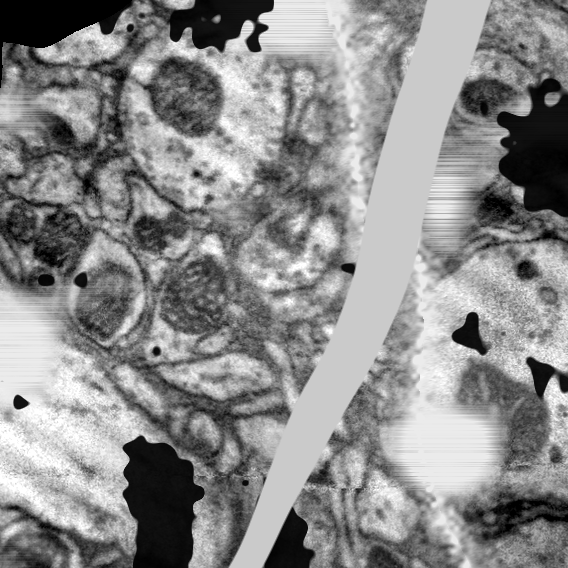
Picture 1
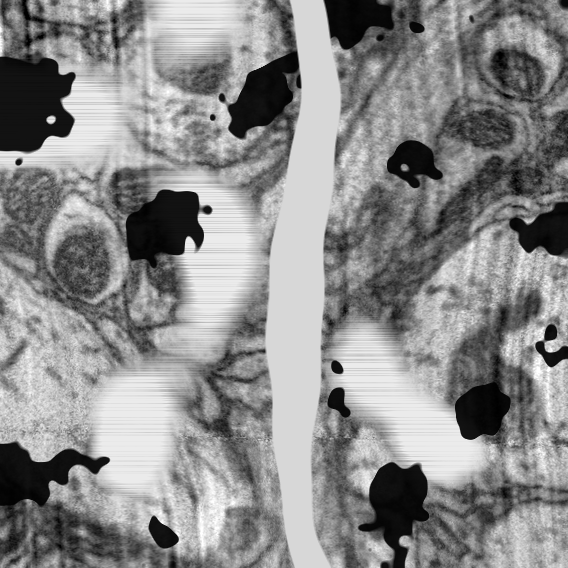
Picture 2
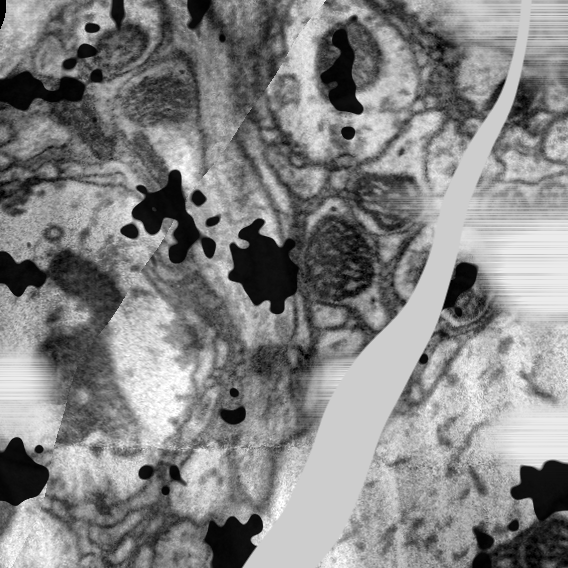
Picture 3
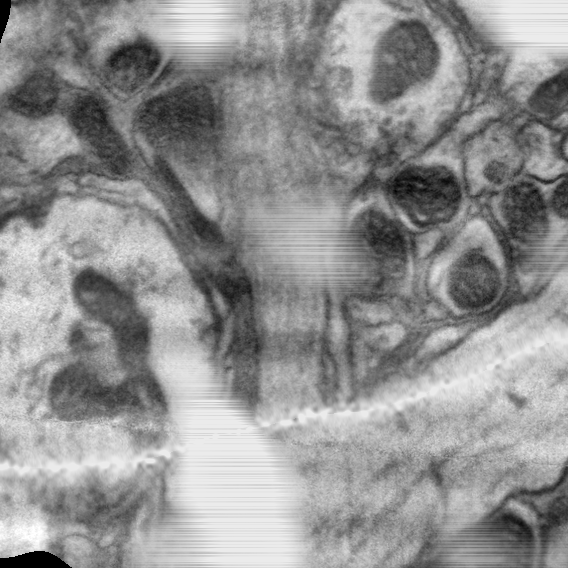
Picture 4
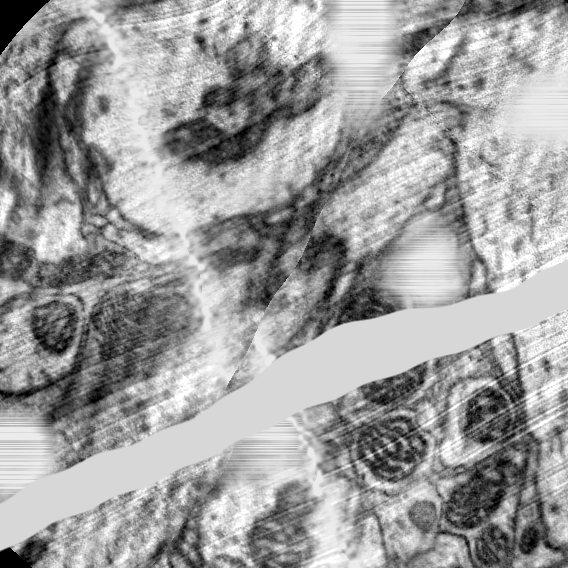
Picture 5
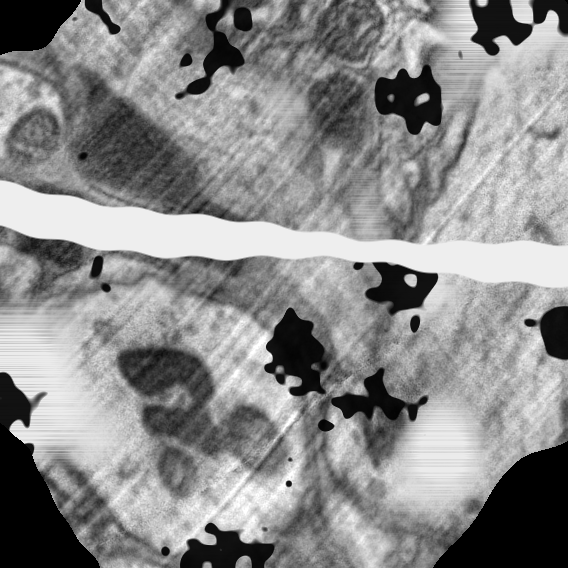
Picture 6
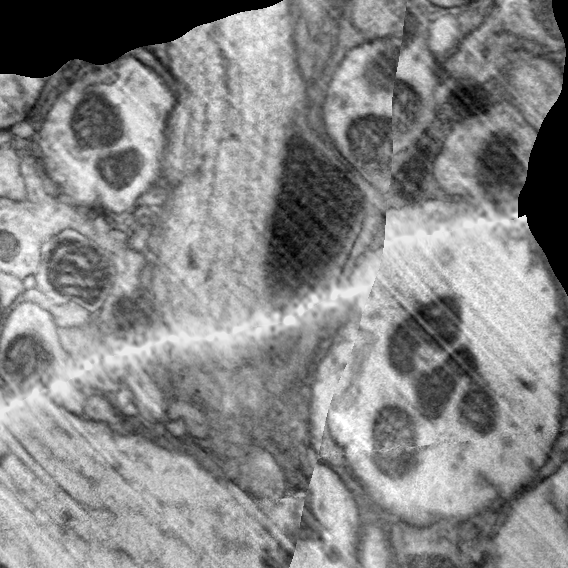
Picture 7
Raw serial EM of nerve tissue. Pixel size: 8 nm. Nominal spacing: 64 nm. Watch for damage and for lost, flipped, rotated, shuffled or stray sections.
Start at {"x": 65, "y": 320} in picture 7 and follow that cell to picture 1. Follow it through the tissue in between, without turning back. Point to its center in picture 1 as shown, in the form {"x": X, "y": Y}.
{"x": 156, "y": 271}

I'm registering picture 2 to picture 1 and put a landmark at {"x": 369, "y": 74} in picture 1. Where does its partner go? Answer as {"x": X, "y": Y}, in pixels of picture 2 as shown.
{"x": 437, "y": 60}

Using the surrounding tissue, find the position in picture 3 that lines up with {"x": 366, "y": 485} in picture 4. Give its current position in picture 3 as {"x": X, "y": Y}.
{"x": 417, "y": 502}

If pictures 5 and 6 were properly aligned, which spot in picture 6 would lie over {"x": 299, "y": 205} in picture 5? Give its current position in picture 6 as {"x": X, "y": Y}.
{"x": 262, "y": 308}

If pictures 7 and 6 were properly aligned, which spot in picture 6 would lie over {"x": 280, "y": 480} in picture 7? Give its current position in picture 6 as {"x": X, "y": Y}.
{"x": 339, "y": 360}

